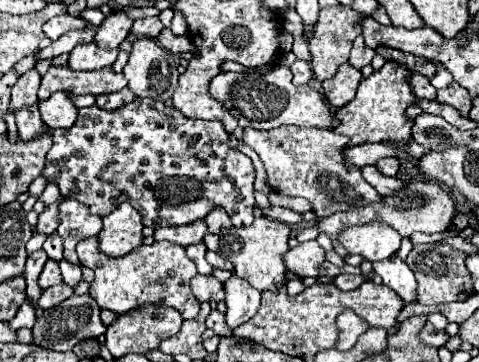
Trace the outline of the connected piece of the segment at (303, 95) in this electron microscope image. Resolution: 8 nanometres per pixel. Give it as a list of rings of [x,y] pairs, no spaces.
[[[277,64],[271,72],[259,76],[247,76],[243,72],[221,72],[209,82],[211,98],[223,104],[227,112],[231,112],[239,128],[257,128],[271,130],[283,124],[295,126],[317,126],[317,128],[333,128],[333,112],[327,108],[325,98],[311,86],[295,86],[291,82],[291,70],[285,64]]]

